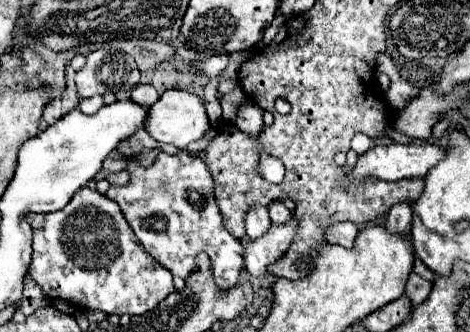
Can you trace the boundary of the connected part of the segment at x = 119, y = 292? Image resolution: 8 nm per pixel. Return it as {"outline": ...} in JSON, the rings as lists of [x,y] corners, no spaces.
{"outline":[[[84,187],[74,195],[74,199],[60,211],[54,213],[28,213],[26,221],[34,233],[34,253],[30,263],[30,277],[40,285],[48,299],[66,299],[78,309],[98,309],[108,315],[144,315],[154,309],[166,295],[174,291],[172,275],[158,261],[146,255],[144,247],[138,243],[130,225],[126,223],[118,203],[98,193],[96,189]]]}

